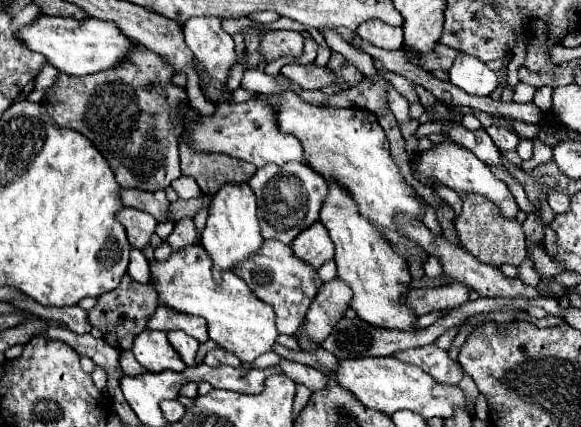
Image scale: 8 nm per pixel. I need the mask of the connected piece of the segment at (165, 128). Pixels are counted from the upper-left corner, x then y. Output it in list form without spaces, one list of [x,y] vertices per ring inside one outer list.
[[[136,43],[138,49],[130,53],[126,61],[114,65],[114,69],[106,69],[102,73],[92,73],[86,77],[70,77],[66,73],[58,73],[52,87],[46,89],[40,105],[46,107],[48,115],[58,127],[68,127],[92,141],[92,145],[106,155],[110,169],[120,187],[124,189],[142,189],[142,191],[158,191],[166,189],[174,179],[180,177],[180,161],[178,161],[178,101],[188,101],[186,89],[172,83],[174,69],[162,61],[156,53],[150,53],[144,45]]]

